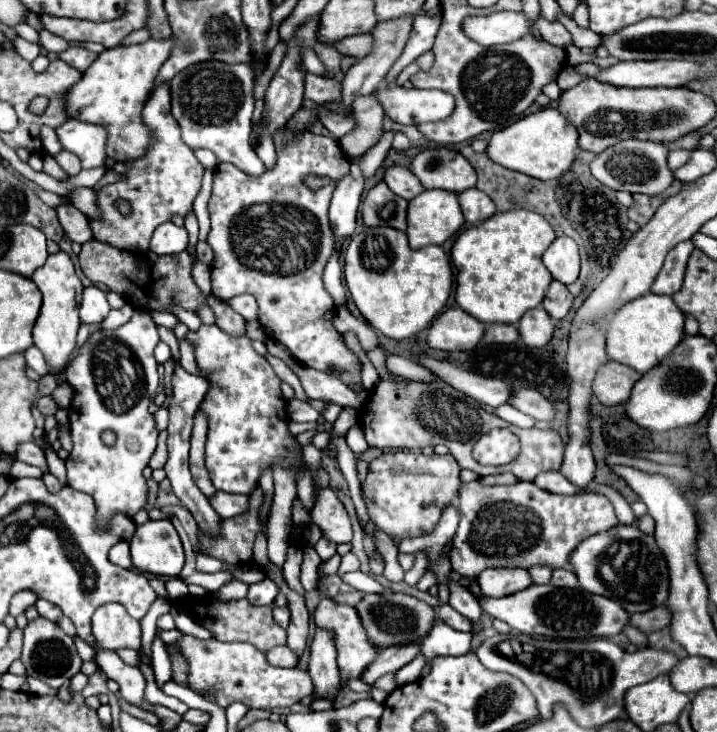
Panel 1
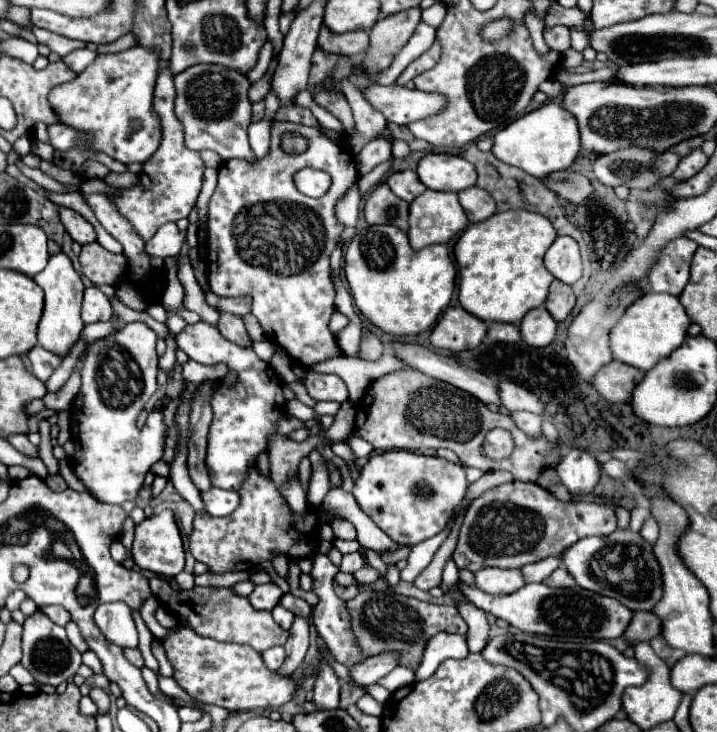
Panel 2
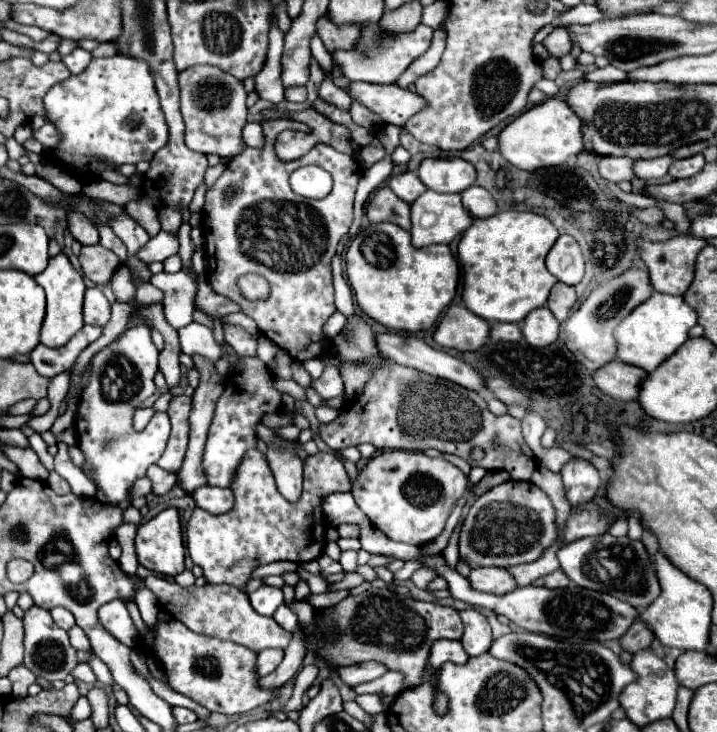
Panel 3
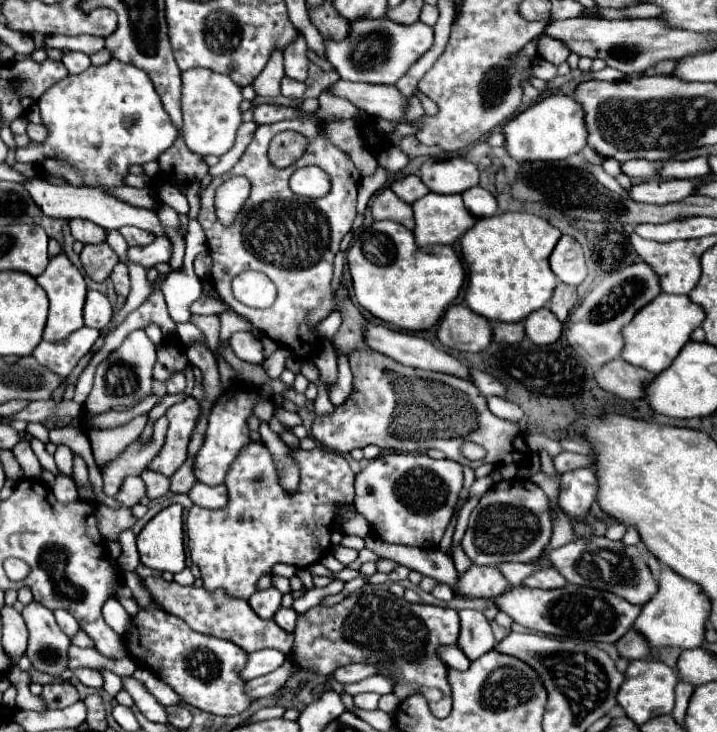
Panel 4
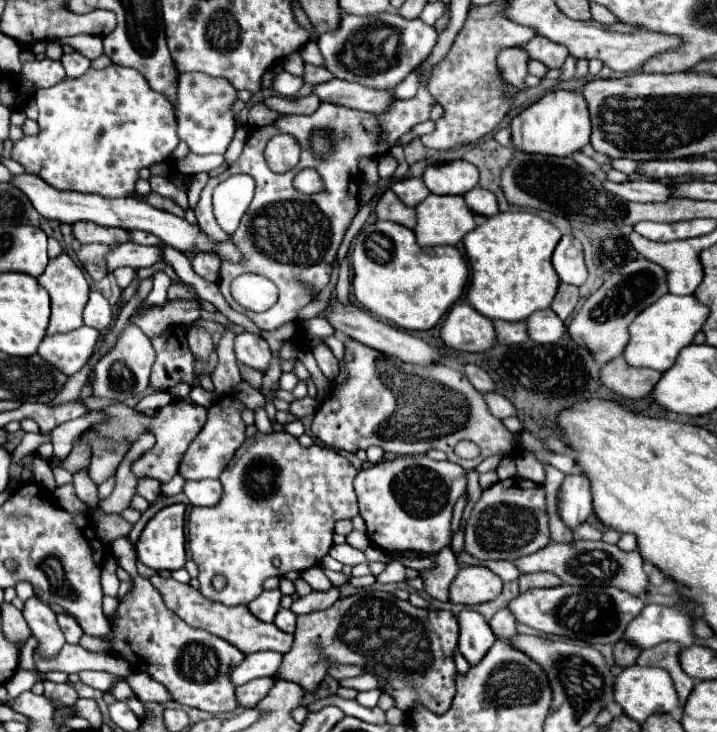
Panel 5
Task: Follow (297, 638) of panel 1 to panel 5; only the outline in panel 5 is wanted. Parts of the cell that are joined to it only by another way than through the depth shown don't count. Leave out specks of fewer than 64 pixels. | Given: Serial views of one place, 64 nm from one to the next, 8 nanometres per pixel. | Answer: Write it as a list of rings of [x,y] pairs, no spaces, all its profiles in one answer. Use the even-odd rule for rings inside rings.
[[[264,676],[264,678],[256,678],[248,684],[242,684],[236,688],[236,702],[242,708],[254,708],[266,694],[268,690],[274,686],[274,678],[272,676]]]

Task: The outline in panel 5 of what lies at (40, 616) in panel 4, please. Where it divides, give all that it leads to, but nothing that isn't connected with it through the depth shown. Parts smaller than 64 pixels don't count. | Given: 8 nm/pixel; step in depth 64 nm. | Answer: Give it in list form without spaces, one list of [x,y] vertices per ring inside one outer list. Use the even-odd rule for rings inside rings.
[[[32,596],[24,602],[22,614],[24,614],[32,634],[40,642],[38,652],[42,656],[56,656],[60,652],[60,648],[66,644],[66,640],[64,640],[60,626],[56,624],[56,614],[52,612],[52,608],[48,608],[48,604],[44,604],[36,596]]]

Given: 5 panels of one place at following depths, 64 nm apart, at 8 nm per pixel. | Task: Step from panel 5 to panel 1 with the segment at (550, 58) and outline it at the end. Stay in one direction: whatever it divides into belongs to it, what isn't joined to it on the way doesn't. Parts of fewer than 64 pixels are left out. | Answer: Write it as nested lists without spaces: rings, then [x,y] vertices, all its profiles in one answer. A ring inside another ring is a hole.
[[[540,18],[540,20],[536,22],[536,26],[538,26],[542,38],[544,38],[548,44],[560,46],[560,48],[568,48],[568,46],[572,44],[570,32],[568,32],[560,22],[552,22],[552,24],[550,24],[548,20]]]

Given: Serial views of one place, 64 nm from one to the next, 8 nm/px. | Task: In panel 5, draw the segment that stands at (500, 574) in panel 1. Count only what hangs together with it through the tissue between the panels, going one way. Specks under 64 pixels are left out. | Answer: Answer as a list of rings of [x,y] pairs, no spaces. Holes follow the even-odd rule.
[[[468,566],[460,568],[448,588],[448,600],[452,604],[474,606],[498,598],[502,592],[502,580],[488,568]]]

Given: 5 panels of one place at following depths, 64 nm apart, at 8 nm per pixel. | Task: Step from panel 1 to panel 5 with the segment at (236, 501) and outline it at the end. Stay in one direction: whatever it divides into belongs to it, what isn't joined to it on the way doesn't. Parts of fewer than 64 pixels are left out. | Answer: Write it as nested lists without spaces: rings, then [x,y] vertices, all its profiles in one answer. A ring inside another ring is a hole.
[[[186,480],[184,494],[188,496],[192,506],[214,506],[220,502],[222,484],[220,480]]]

